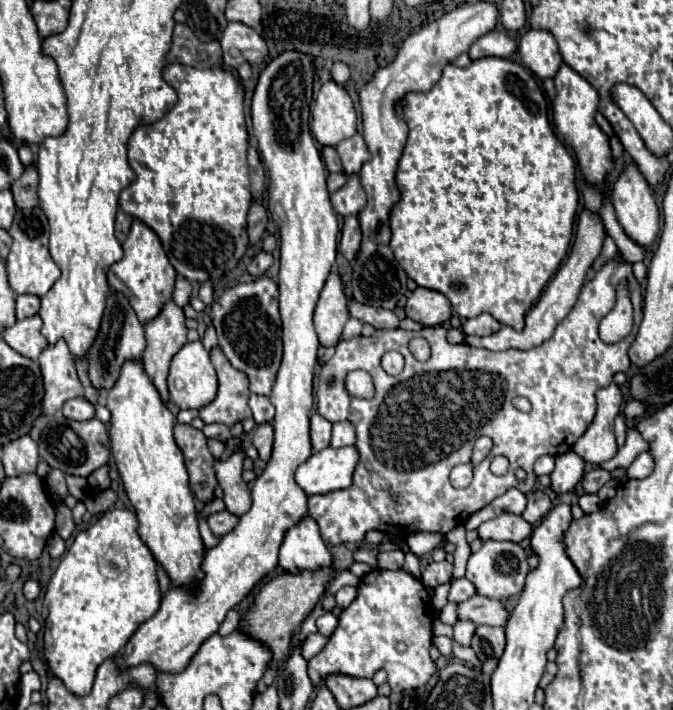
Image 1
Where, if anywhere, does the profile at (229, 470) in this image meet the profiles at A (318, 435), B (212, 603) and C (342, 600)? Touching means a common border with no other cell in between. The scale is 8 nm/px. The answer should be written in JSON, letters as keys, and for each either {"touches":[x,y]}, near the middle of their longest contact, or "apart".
{"A":"apart","B":{"touches":[251,502]},"C":"apart"}

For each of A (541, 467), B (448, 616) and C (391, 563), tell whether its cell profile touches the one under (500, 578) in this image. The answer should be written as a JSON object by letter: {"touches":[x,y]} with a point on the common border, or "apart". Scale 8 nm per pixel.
{"A":"apart","B":"apart","C":"apart"}

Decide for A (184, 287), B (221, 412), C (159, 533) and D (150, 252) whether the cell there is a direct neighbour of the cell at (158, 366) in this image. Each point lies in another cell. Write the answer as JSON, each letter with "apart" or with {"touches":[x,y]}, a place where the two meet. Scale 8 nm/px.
{"A":{"touches":[176,303]},"B":"apart","C":{"touches":[152,382]},"D":{"touches":[158,313]}}

